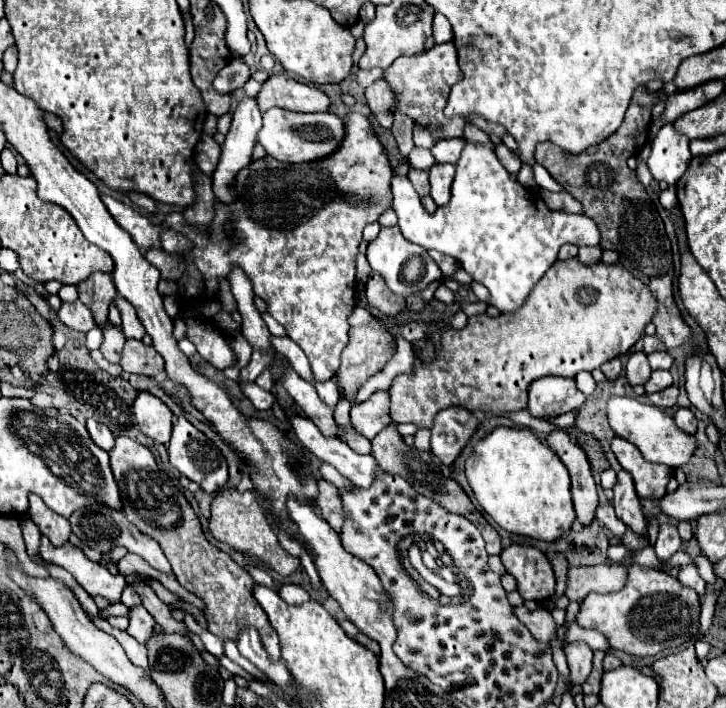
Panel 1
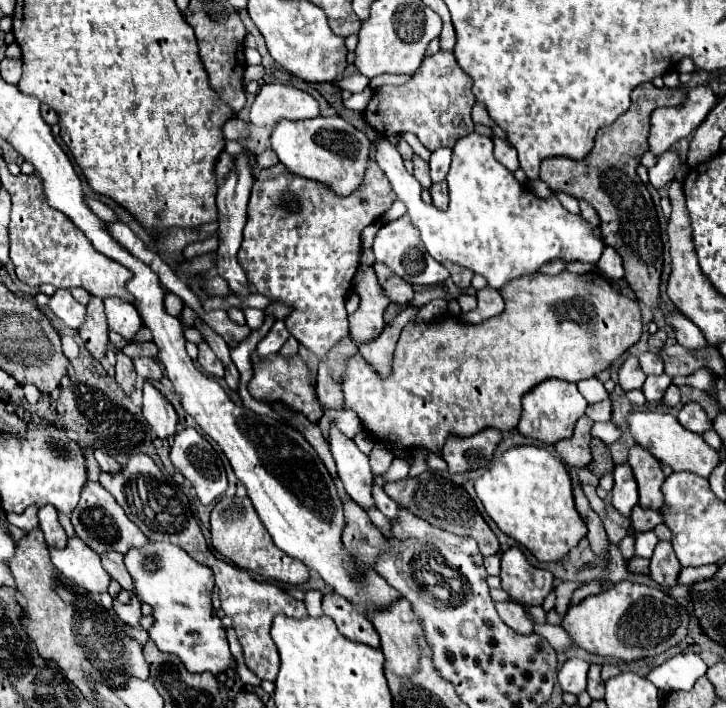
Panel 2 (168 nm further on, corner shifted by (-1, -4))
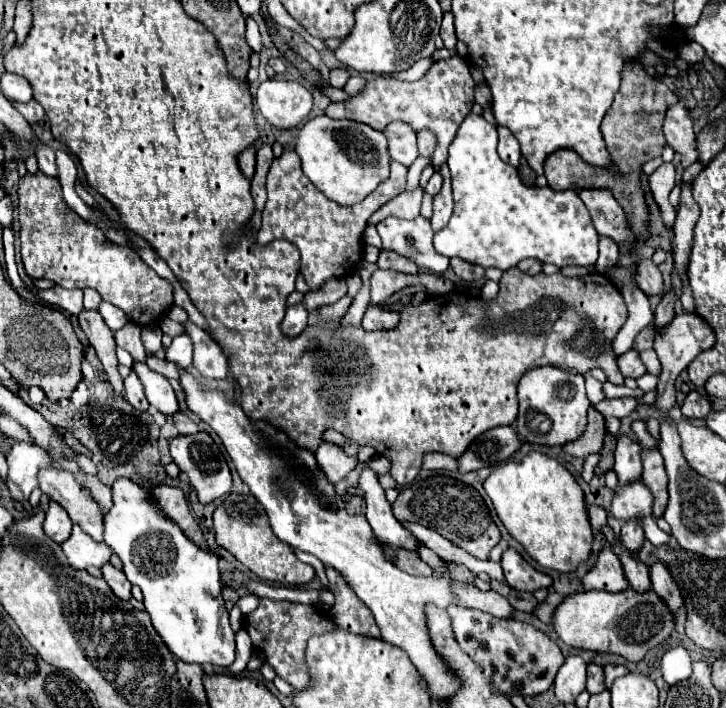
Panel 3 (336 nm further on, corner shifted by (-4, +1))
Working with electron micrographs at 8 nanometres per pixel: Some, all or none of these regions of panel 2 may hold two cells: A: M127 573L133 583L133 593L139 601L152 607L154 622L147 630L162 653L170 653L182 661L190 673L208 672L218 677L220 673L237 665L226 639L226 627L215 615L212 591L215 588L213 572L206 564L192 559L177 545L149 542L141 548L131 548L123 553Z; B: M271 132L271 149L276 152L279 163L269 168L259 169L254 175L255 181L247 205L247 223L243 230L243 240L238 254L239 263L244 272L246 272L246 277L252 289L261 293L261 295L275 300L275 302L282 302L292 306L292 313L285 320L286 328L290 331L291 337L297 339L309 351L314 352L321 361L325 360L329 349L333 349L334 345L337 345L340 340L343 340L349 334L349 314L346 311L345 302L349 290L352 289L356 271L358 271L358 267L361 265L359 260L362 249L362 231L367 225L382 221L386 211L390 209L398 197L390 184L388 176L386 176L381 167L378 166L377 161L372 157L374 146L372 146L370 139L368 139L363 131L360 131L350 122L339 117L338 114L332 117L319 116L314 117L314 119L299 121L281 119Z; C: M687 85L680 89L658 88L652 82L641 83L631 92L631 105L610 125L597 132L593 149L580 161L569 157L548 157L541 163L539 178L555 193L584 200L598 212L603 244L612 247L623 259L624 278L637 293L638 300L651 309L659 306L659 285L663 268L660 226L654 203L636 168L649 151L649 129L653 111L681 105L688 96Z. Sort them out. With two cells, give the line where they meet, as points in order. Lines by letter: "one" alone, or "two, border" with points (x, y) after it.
A: one
B: two, border (372, 157), (360, 186), (346, 196), (338, 195), (328, 186), (300, 176), (279, 163)
C: one

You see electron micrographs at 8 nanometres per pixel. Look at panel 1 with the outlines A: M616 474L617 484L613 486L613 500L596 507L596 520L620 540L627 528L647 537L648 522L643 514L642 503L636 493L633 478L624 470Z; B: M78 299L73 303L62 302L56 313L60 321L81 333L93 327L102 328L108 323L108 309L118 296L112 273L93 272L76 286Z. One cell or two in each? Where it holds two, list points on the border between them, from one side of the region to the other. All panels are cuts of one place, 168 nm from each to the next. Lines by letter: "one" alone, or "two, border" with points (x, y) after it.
A: two, border (612, 502), (616, 516), (627, 527)
B: two, border (78, 297), (90, 310), (98, 325)

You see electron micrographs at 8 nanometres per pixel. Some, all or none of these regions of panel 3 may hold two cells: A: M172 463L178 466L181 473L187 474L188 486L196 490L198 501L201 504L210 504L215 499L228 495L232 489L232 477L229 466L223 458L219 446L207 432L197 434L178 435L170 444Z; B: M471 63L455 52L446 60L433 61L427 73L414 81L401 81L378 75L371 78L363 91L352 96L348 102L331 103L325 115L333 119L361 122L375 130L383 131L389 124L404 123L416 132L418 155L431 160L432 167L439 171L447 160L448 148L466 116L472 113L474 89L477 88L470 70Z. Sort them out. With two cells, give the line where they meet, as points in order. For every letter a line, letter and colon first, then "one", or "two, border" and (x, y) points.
A: one
B: two, border (416, 133), (420, 130), (428, 130), (433, 135), (435, 146), (431, 159)

